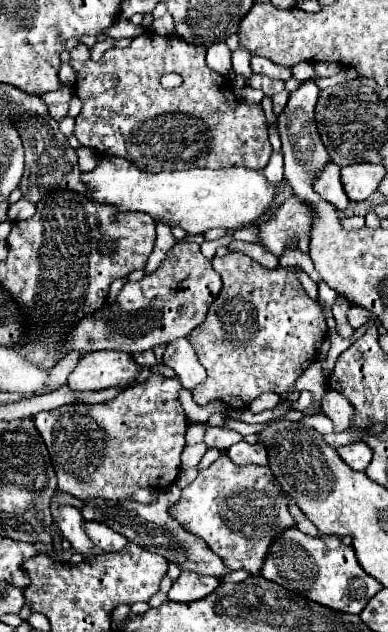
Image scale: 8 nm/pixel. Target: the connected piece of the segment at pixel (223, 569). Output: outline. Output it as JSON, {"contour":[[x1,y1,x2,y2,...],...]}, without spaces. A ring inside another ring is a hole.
{"contour":[[173,483,159,493,155,503,149,503,149,505,137,503,137,501,131,501,131,499,125,499,125,501,109,501,109,499,99,499,99,497,97,499,85,499,81,515,83,515,85,521,103,523,103,525,111,527,113,531,125,535,131,543,135,543,135,545,139,545,147,551,153,551,157,555,163,555,169,563,179,565,181,571,193,571,197,575,213,575,217,579,229,575,231,571,223,563,223,559,219,555,215,555,203,539,185,531,181,527,181,523,177,523,169,515,167,509,169,509,169,505,179,501,179,495,181,495,181,489]]}

